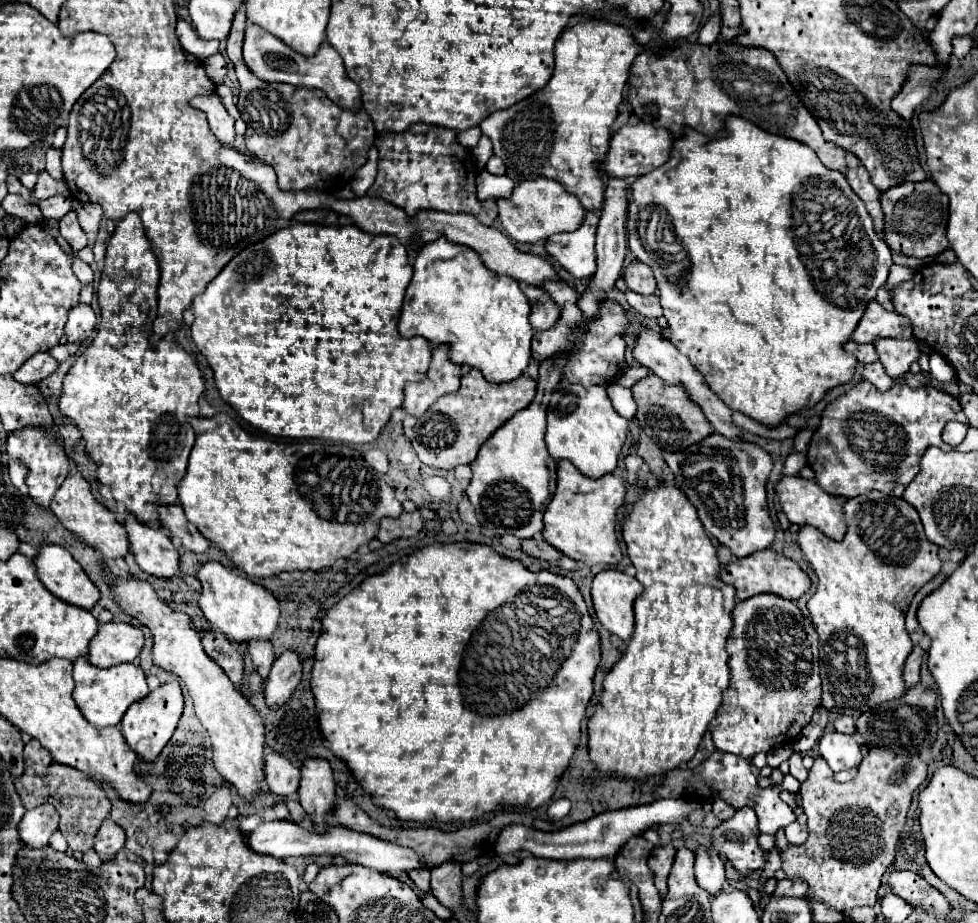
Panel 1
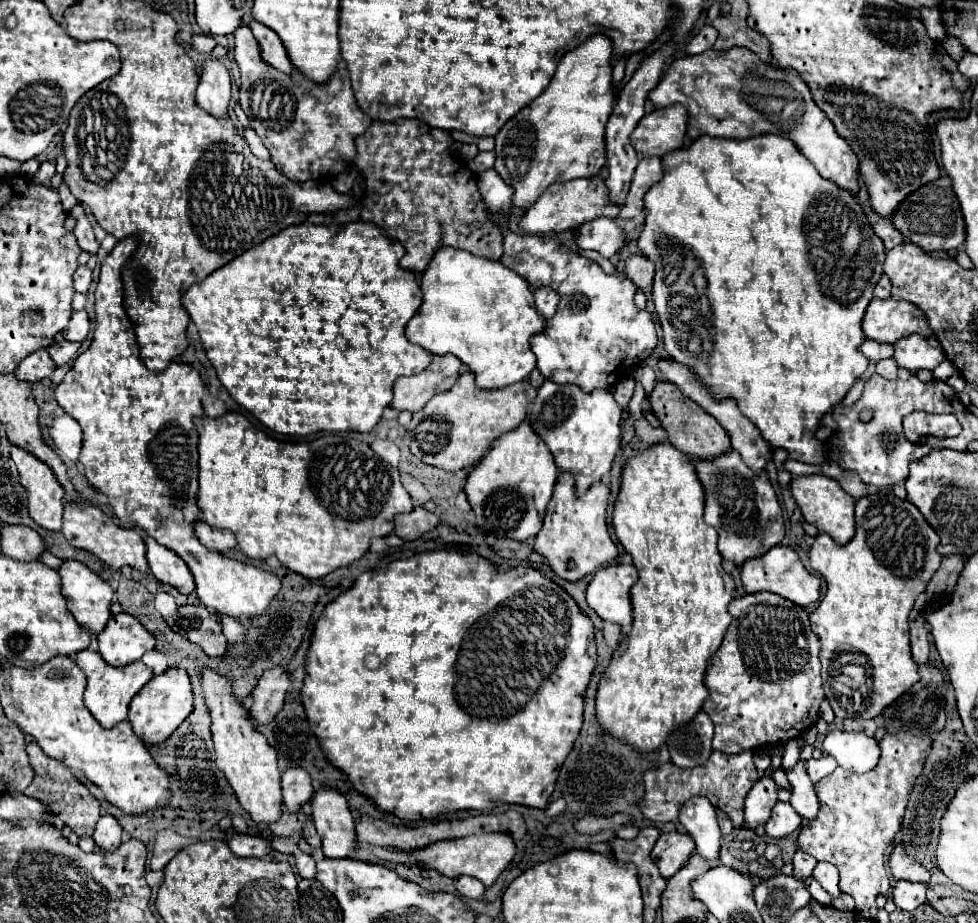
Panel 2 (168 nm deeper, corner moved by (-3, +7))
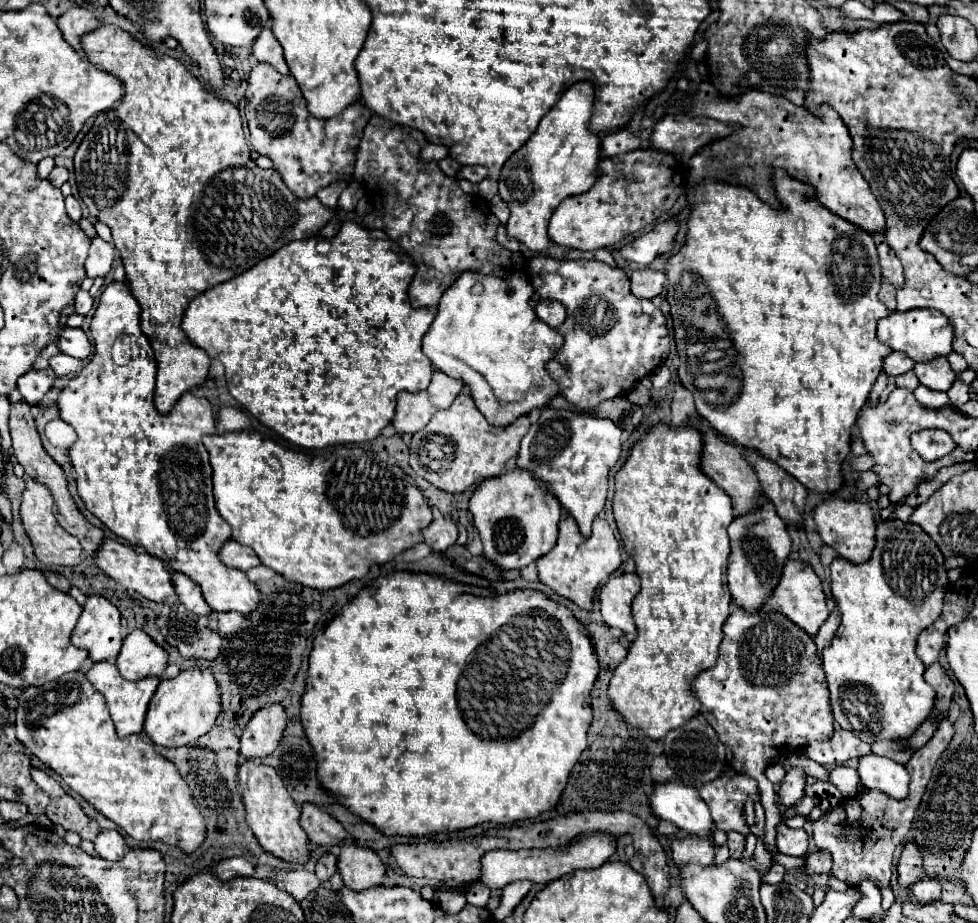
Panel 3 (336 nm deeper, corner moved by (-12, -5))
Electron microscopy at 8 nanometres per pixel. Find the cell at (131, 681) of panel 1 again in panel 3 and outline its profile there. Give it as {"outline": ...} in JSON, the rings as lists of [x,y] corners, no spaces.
{"outline":[[[94,662],[92,668],[86,672],[86,678],[92,682],[92,686],[96,690],[100,690],[104,694],[106,706],[108,706],[108,712],[110,712],[112,722],[116,726],[118,738],[124,738],[124,736],[130,736],[130,734],[140,734],[142,732],[142,724],[144,724],[148,702],[154,696],[160,680],[154,678],[154,676],[148,676],[144,680],[136,680],[136,682],[124,680],[120,676],[118,668],[114,664],[110,664],[110,662]]]}

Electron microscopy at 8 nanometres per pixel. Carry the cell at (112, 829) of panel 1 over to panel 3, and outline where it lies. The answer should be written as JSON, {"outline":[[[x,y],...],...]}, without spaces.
{"outline":[[[102,830],[100,836],[94,840],[94,846],[96,846],[96,852],[100,858],[112,860],[112,862],[122,860],[122,856],[128,850],[124,838],[116,830]]]}

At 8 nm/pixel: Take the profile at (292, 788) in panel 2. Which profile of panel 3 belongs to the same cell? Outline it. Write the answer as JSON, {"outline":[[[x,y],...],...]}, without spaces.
{"outline":[[[302,804],[300,812],[302,812],[300,826],[306,830],[312,842],[322,846],[332,846],[340,844],[342,840],[350,840],[350,834],[342,828],[342,824],[324,810],[320,810],[318,806]]]}

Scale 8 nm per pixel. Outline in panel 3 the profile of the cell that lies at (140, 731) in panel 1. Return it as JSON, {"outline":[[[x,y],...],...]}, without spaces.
{"outline":[[[184,670],[172,680],[162,680],[156,694],[150,700],[144,732],[156,746],[180,748],[196,742],[206,734],[220,712],[220,692],[214,676],[208,670]]]}

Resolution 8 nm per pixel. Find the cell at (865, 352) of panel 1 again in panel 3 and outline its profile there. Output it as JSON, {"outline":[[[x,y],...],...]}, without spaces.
{"outline":[[[892,352],[882,362],[882,372],[886,376],[900,376],[900,374],[912,370],[912,368],[914,368],[914,362],[902,352]]]}

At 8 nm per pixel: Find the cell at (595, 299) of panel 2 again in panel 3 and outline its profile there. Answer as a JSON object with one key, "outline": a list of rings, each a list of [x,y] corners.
{"outline":[[[538,254],[528,260],[526,276],[540,298],[558,300],[568,310],[568,318],[558,328],[564,336],[564,344],[558,354],[546,364],[546,368],[552,380],[558,384],[560,394],[580,410],[590,412],[592,408],[598,408],[598,404],[602,404],[604,400],[628,394],[638,380],[650,376],[668,358],[670,342],[664,314],[650,300],[640,300],[632,296],[630,280],[624,270],[612,268],[596,260],[558,260],[546,254]]]}

